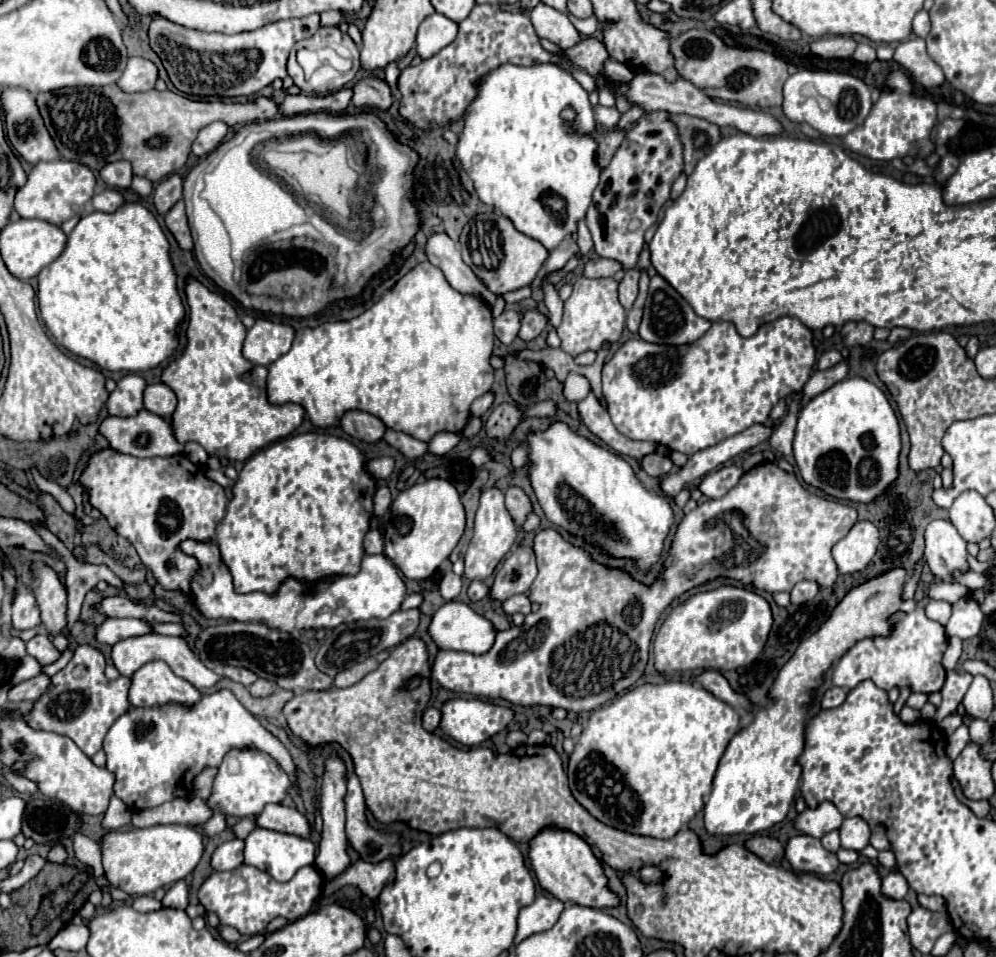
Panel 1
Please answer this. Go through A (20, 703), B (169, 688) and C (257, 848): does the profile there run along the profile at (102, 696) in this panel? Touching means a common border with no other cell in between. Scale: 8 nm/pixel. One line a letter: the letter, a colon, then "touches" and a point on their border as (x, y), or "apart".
A: touches (40, 696)
B: touches (128, 693)
C: apart

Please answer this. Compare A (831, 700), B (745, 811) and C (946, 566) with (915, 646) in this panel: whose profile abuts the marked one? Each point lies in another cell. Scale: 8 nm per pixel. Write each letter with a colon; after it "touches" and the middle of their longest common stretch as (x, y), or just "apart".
A: touches (841, 686)
B: touches (875, 635)
C: apart

